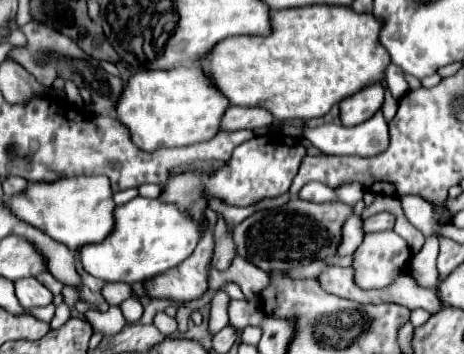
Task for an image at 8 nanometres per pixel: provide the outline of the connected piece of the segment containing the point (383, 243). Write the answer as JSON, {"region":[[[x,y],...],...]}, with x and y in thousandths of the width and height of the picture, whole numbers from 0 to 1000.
{"region":[[[847,653],[791,658],[765,709],[765,788],[782,816],[834,811],[856,777],[881,766],[881,692]]]}

